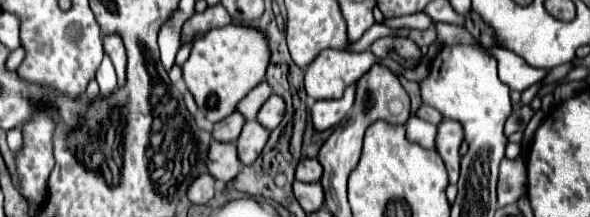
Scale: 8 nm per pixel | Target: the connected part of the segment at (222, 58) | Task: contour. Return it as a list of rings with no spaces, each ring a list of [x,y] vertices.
[[[230,23],[220,29],[198,37],[188,61],[182,65],[184,81],[196,99],[196,105],[208,121],[218,123],[236,111],[236,105],[264,79],[266,65],[270,63],[268,37],[246,25]]]

